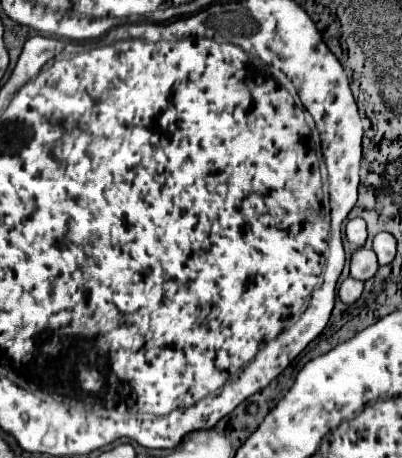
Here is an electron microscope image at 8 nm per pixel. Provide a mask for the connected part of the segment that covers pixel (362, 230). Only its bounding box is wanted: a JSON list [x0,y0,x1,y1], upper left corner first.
[346,219,366,247]

